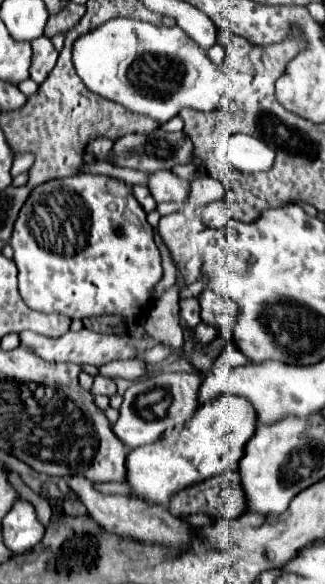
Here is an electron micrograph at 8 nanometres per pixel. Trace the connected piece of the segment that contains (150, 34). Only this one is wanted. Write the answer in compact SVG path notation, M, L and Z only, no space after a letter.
M133 18L109 20L107 24L95 28L93 32L87 32L73 44L73 64L91 92L123 104L131 112L145 114L157 124L169 122L181 112L181 108L197 108L201 112L211 112L217 108L223 96L223 72L179 26L155 26Z

